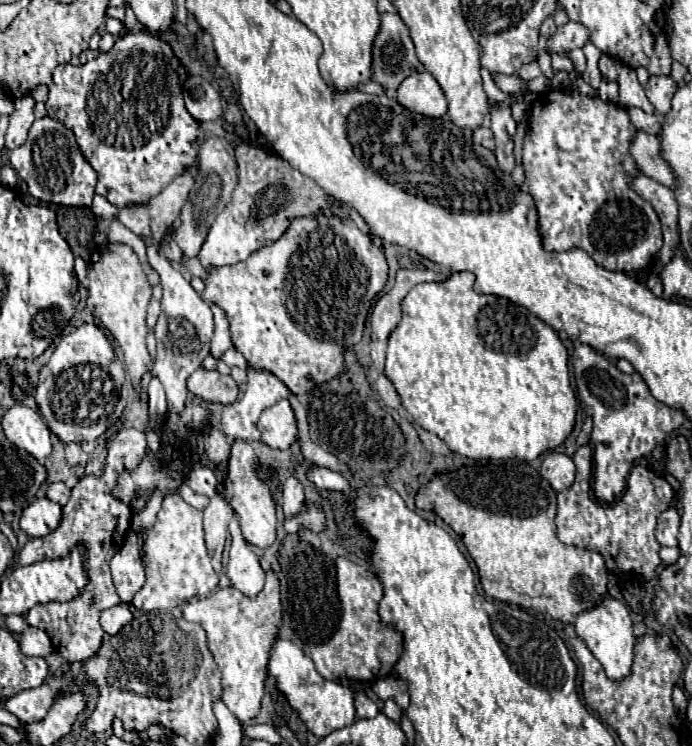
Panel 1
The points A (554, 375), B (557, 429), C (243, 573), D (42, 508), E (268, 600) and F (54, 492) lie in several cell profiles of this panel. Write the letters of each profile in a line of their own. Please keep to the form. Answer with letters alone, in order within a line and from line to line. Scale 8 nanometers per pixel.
A B
C
D
E
F

